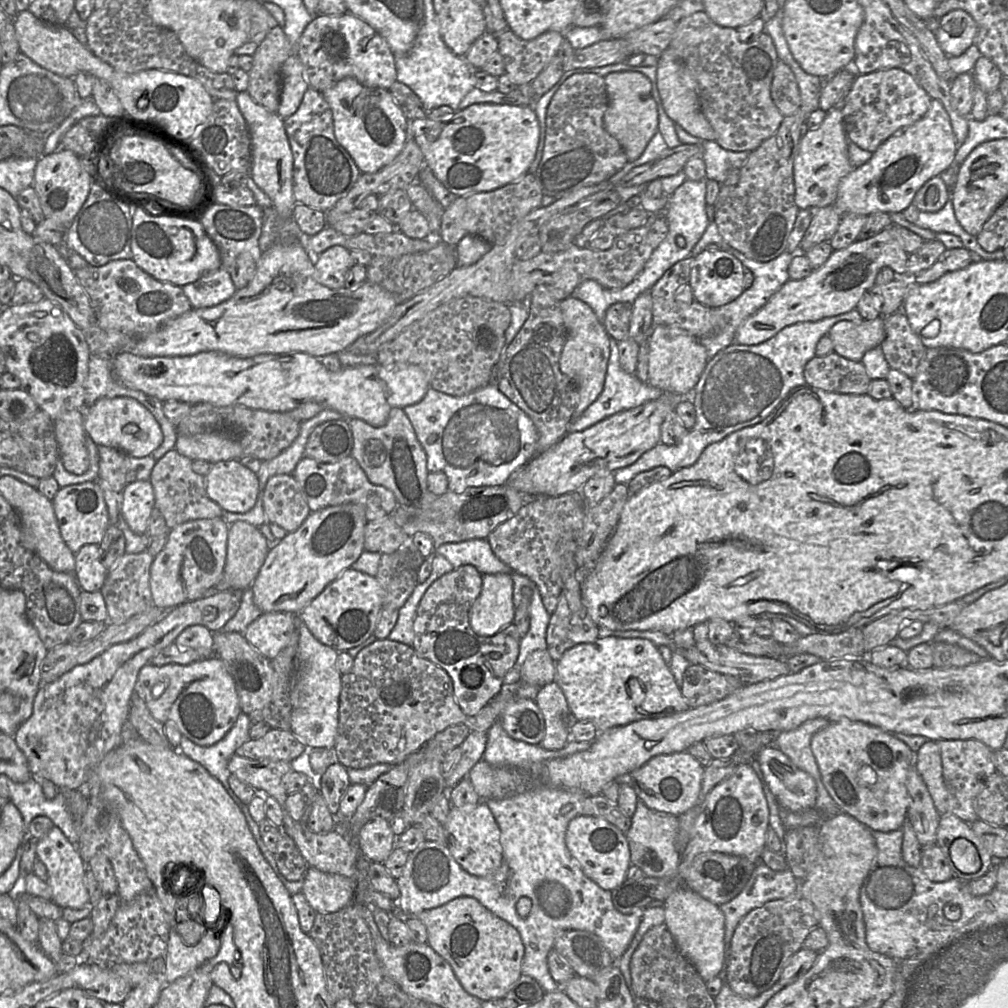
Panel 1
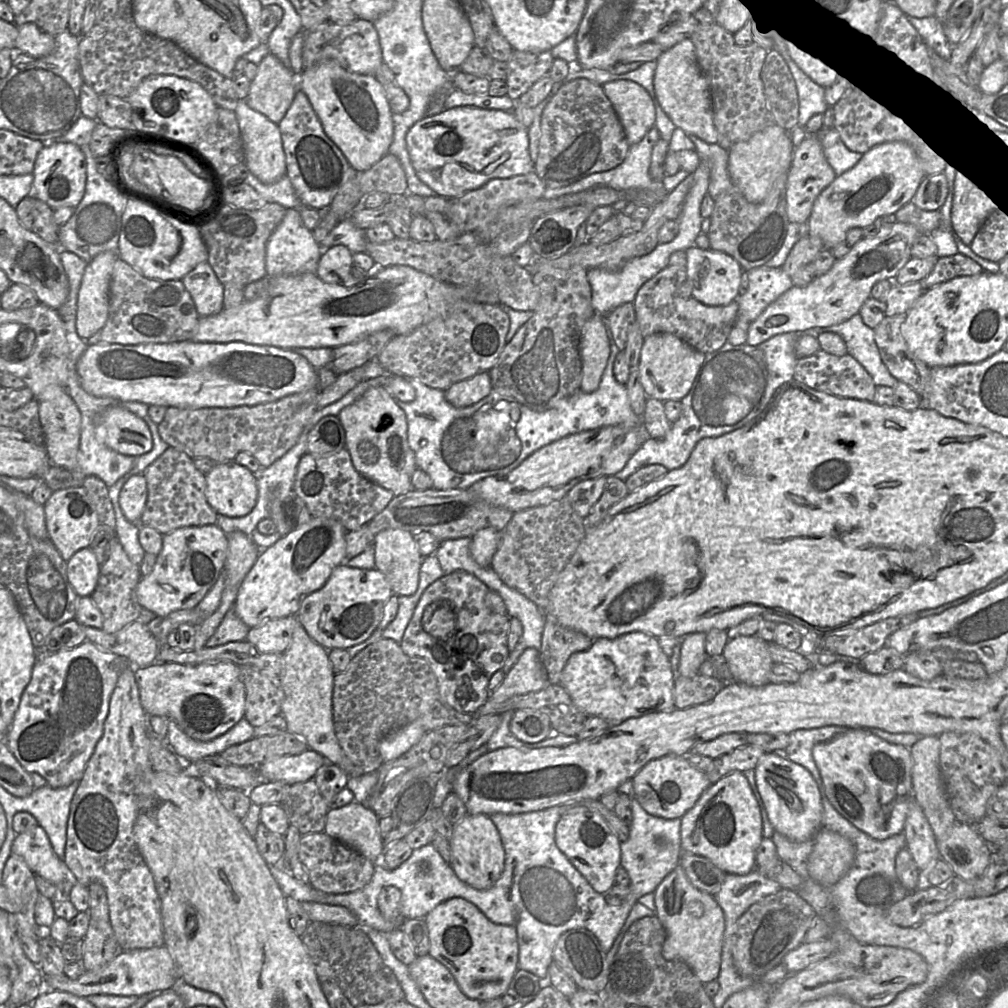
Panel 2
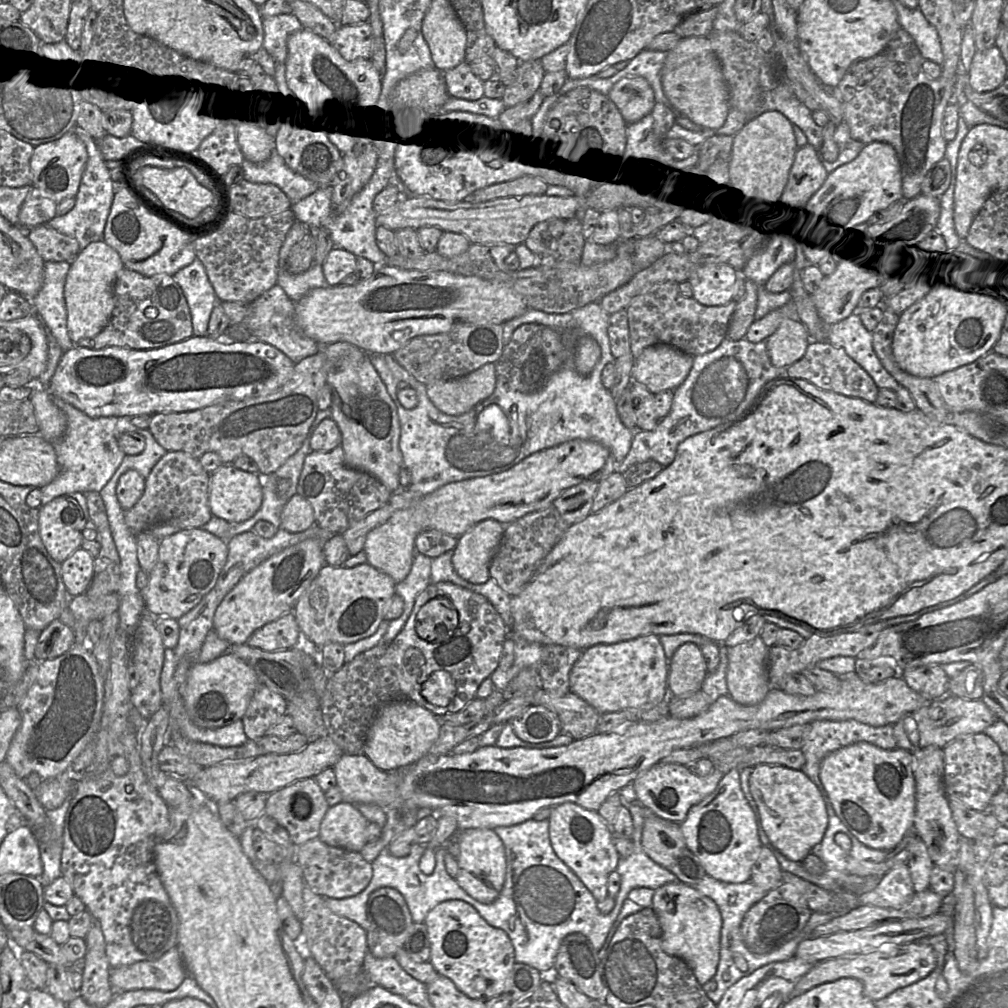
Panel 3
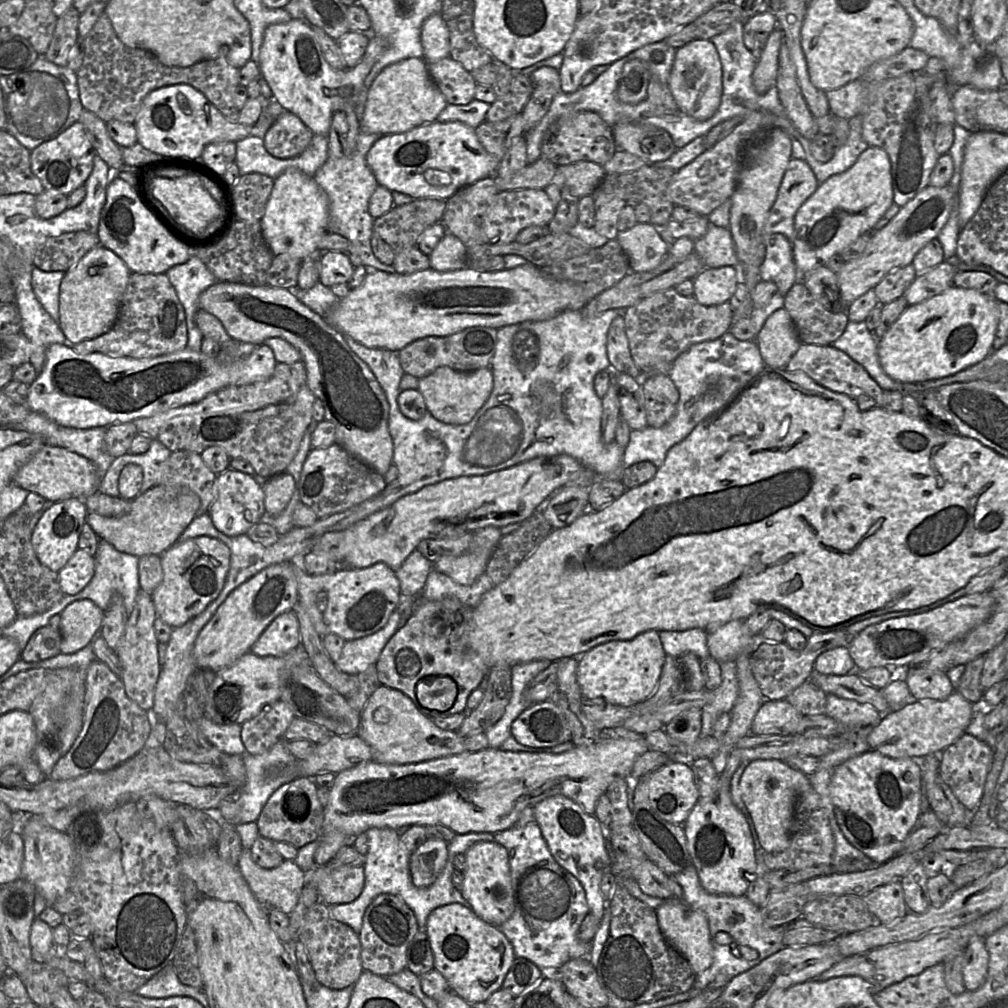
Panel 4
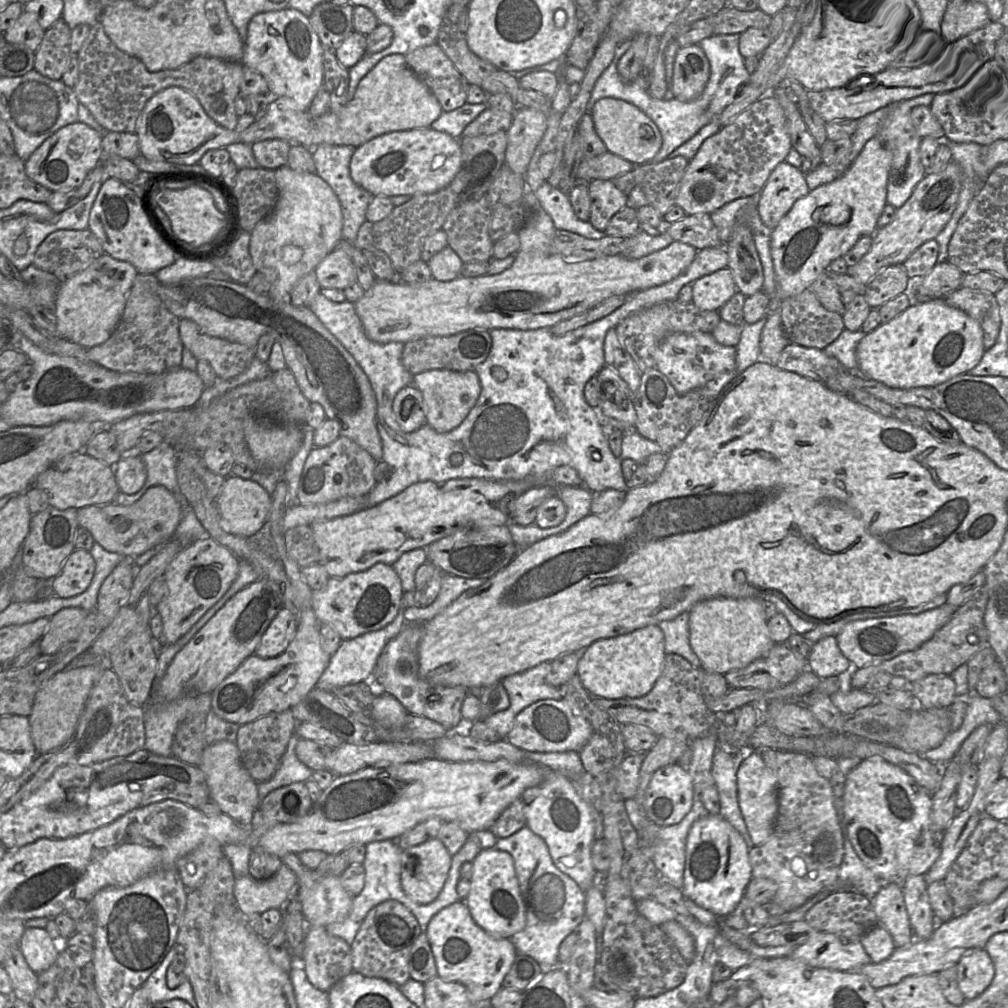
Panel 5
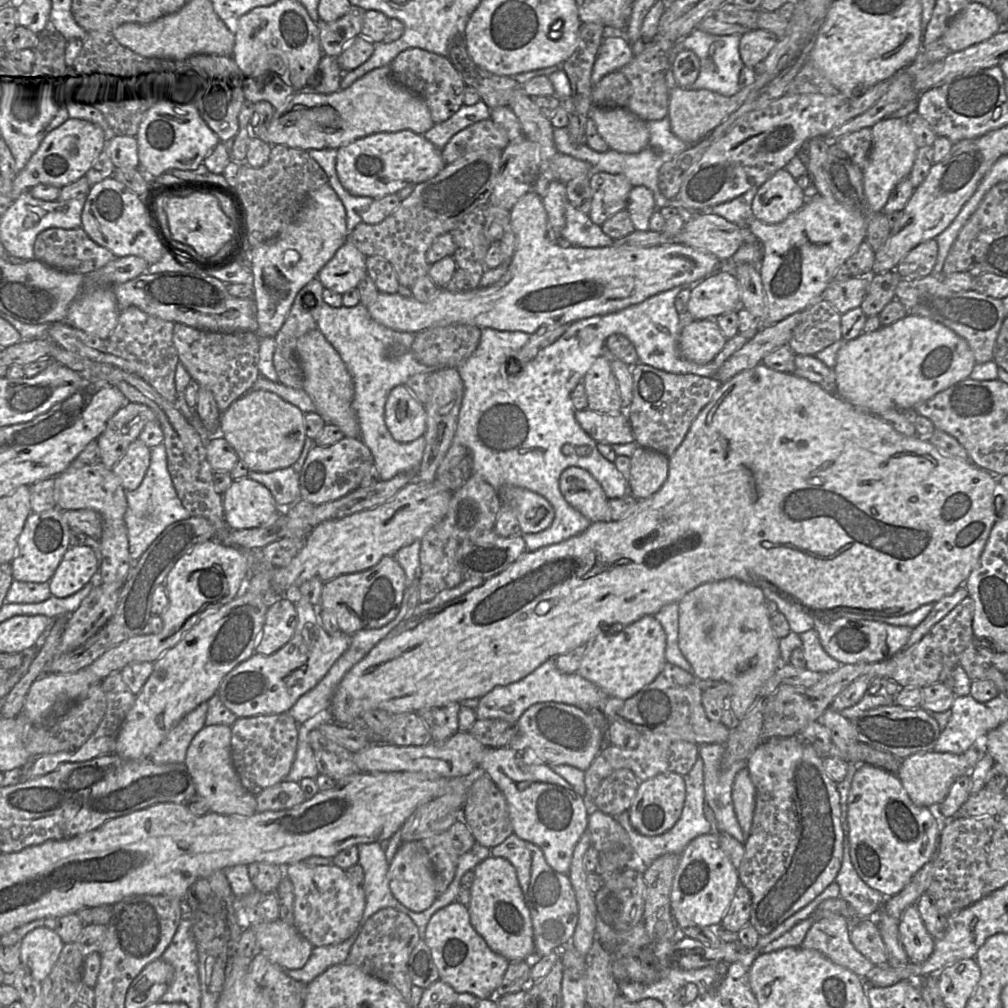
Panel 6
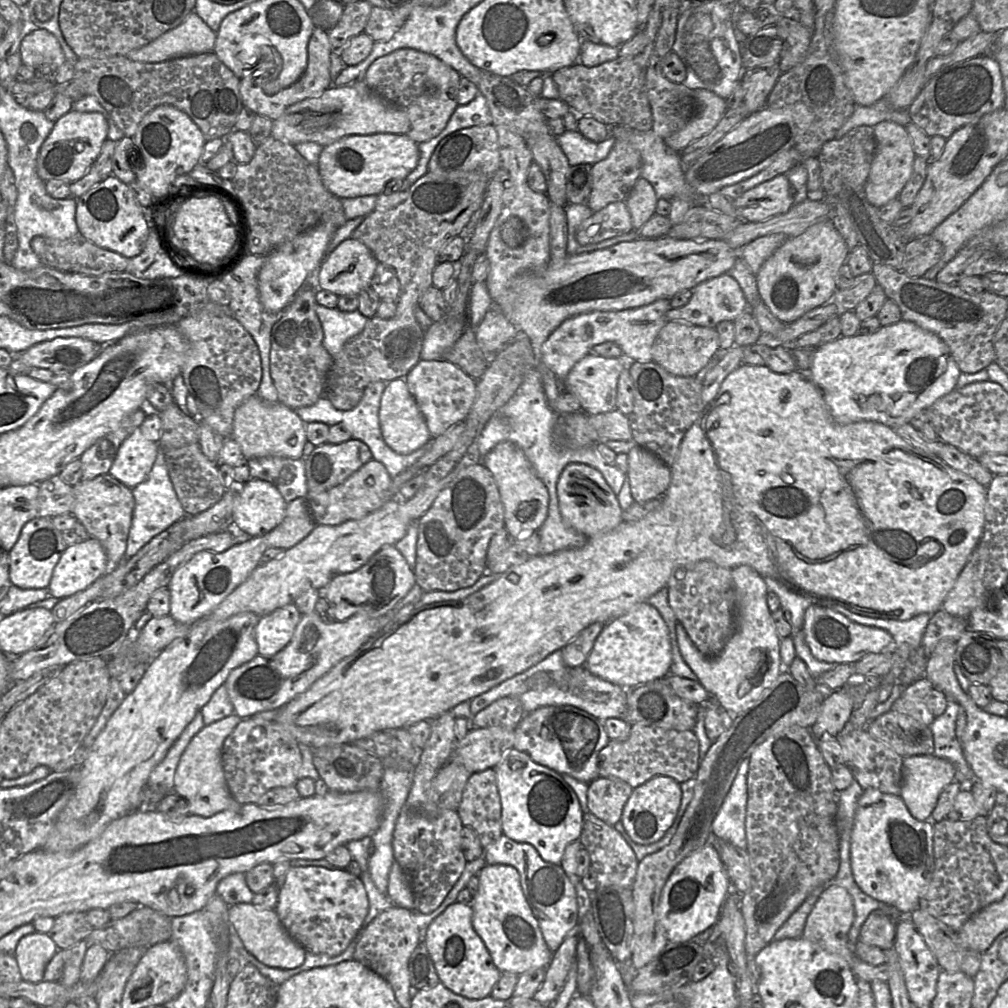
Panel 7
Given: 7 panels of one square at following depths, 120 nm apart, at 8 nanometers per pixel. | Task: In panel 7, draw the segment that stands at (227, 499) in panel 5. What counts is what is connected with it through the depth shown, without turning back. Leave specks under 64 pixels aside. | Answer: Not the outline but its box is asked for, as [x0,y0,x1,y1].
[233,478,288,537]

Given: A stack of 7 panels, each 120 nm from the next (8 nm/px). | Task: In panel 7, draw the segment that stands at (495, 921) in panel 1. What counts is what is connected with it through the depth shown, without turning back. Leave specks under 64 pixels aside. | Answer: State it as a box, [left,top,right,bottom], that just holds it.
[425,902,502,999]

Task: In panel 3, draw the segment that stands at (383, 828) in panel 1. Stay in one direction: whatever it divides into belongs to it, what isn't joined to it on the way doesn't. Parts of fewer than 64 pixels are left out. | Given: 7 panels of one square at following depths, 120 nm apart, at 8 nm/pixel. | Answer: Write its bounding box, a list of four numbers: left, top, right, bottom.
[319,802,369,852]

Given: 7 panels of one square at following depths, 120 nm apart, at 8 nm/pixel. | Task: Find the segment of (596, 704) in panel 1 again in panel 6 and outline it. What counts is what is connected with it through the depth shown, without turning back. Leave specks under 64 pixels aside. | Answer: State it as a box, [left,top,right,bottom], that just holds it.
[578,615,666,699]

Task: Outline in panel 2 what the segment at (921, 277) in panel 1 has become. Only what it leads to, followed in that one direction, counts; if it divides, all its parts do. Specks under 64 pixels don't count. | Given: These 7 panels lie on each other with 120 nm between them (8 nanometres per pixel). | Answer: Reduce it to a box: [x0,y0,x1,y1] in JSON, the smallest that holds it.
[920,252,983,290]

